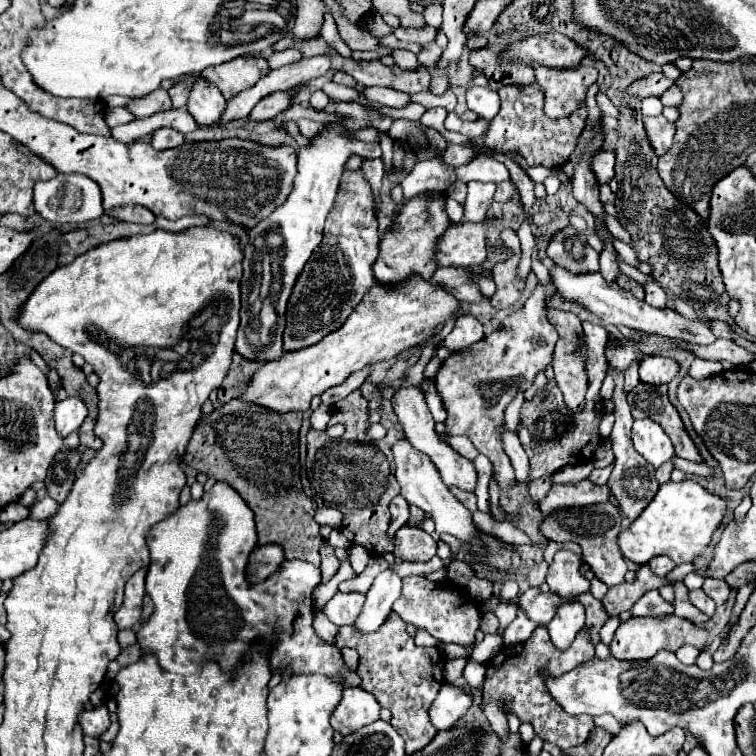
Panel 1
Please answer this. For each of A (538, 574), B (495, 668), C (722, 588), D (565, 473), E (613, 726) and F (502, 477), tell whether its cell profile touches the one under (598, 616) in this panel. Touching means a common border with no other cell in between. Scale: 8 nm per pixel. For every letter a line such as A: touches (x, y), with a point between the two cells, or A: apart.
A: apart
B: touches (589, 634)
C: apart
D: apart
E: apart
F: apart

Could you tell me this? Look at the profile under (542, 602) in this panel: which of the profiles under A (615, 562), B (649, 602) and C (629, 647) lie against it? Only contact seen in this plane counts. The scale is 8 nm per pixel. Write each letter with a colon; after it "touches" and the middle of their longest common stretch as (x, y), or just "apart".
A: apart
B: apart
C: apart

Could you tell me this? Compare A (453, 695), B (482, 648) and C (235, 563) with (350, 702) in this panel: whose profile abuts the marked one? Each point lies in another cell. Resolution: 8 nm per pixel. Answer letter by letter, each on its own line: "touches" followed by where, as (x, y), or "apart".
A: apart
B: apart
C: touches (351, 686)

